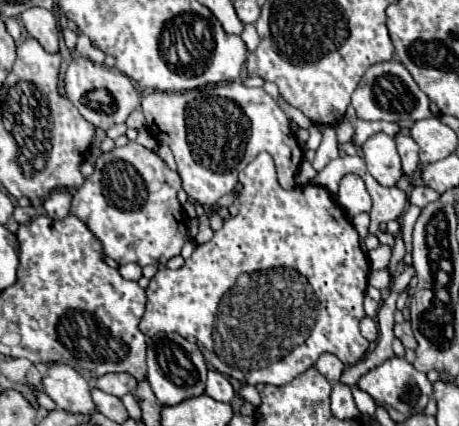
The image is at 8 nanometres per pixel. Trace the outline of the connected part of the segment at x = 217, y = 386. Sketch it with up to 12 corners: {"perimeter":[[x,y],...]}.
{"perimeter":[[208,372],[206,394],[218,402],[230,402],[234,390],[224,374]]}

